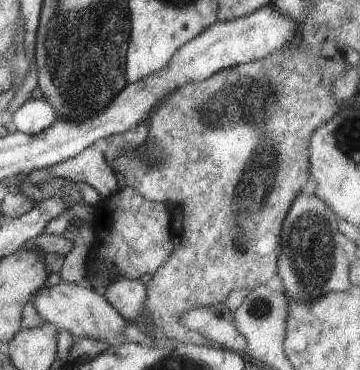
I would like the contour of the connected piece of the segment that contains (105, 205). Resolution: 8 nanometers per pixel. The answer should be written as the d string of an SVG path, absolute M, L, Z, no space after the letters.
M121 186L112 197L102 198L95 208L92 227L96 231L102 259L98 257L96 263L92 263L92 271L87 273L86 278L91 281L92 287L98 287L101 291L101 288L109 283L105 276L95 275L98 267L112 266L118 269L120 277L140 280L145 273L152 275L162 267L174 251L175 243L172 242L174 215L169 213L163 203L142 197L133 187Z

